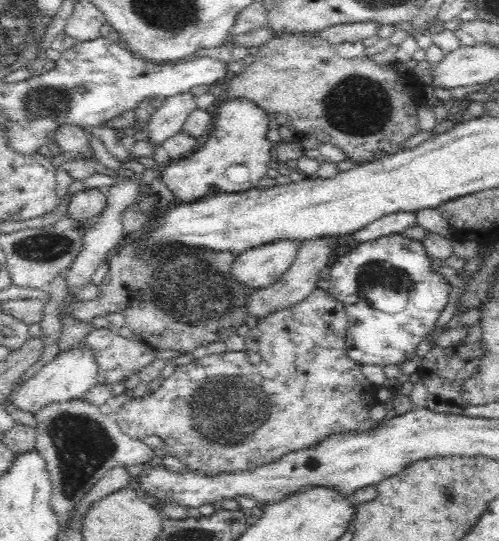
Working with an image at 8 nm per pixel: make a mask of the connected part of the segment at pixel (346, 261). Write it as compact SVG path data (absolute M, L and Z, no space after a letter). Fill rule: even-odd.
M402 233L378 237L359 244L331 264L331 279L327 292L343 305L348 318L346 350L359 365L403 364L416 356L417 346L436 327L443 309L448 304L450 281L432 268L431 257L421 240L408 238Z

